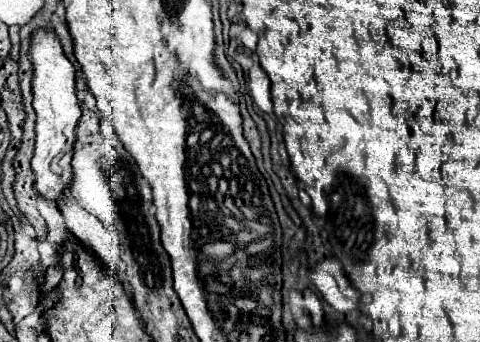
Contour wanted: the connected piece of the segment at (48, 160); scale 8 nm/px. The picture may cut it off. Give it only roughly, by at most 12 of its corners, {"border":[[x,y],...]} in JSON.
{"border":[[52,27],[32,33],[36,191],[72,177],[74,65]]}

